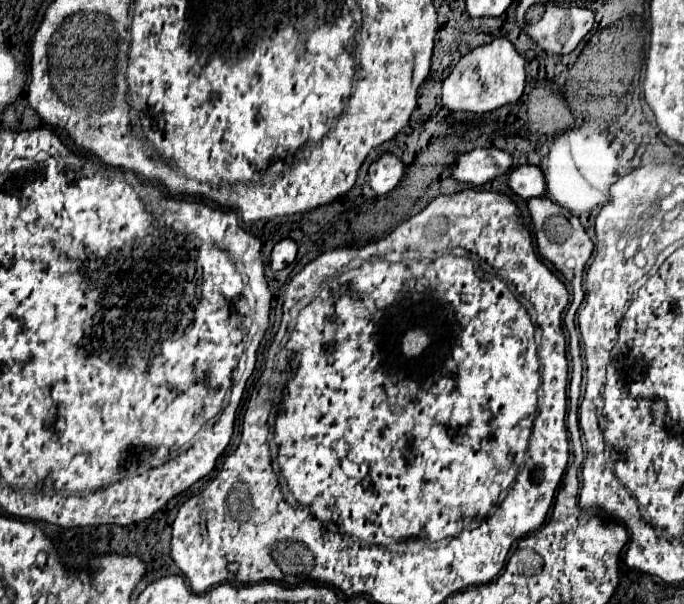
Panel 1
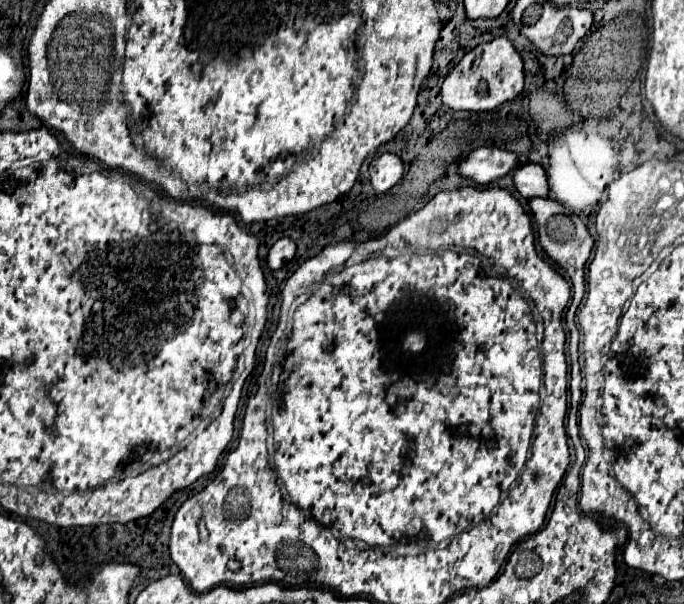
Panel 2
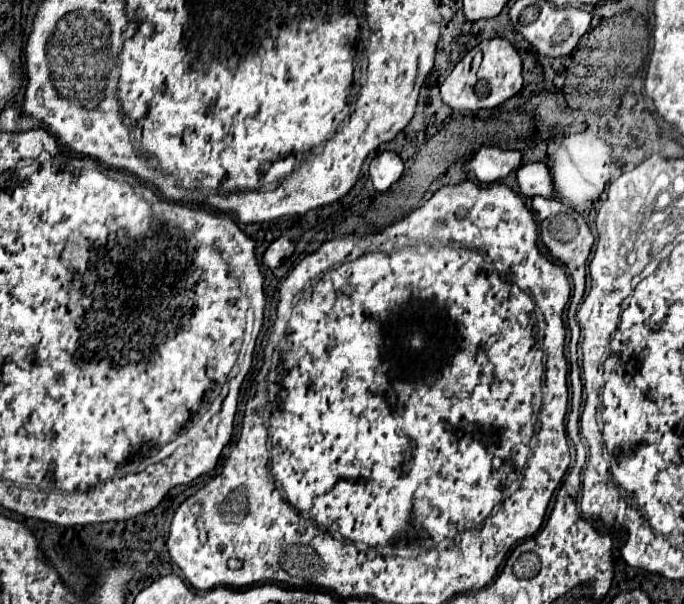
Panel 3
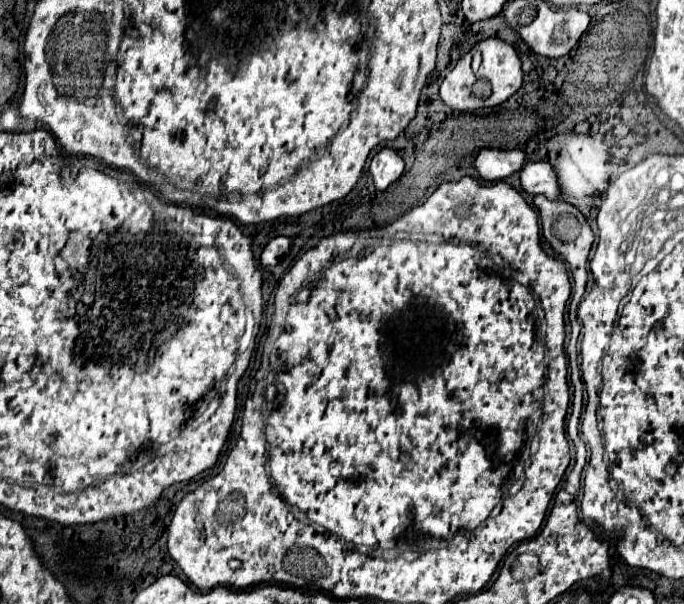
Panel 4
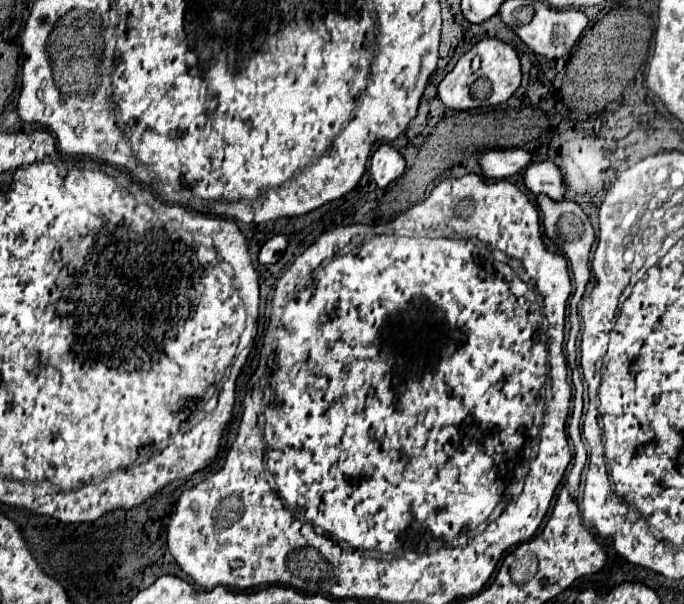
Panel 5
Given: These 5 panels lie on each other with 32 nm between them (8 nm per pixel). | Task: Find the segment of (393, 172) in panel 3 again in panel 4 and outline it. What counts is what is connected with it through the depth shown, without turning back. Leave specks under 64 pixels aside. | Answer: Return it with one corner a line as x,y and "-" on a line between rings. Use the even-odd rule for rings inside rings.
382,148
370,162
370,176
378,190
386,190
392,182
396,182
404,172
404,160
396,150

